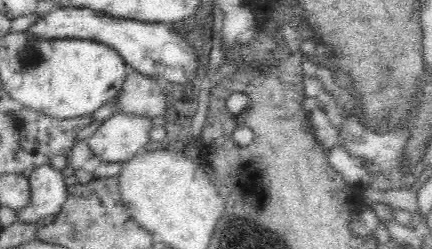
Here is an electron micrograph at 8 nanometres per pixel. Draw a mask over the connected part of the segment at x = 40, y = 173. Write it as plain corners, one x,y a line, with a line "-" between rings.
48,162
36,168
29,175
29,184
30,184
30,202
29,205
21,210
16,211
17,223
33,224
46,222
52,219
55,214
59,213
65,202
67,201
67,185
65,184
66,176
63,173
55,169

